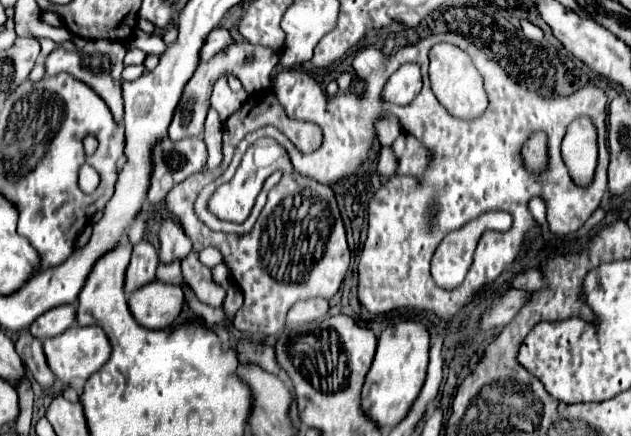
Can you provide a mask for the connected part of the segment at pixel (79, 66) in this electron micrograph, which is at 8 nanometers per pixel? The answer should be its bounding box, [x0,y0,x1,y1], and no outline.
[46,41,126,125]

